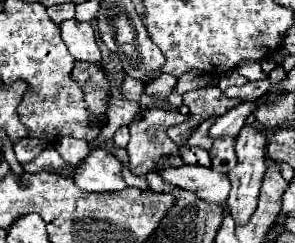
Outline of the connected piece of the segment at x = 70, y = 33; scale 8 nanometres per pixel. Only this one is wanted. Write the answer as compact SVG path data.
M68 19L68 21L60 23L60 31L62 31L62 39L74 59L92 61L92 63L98 63L102 59L92 23Z

